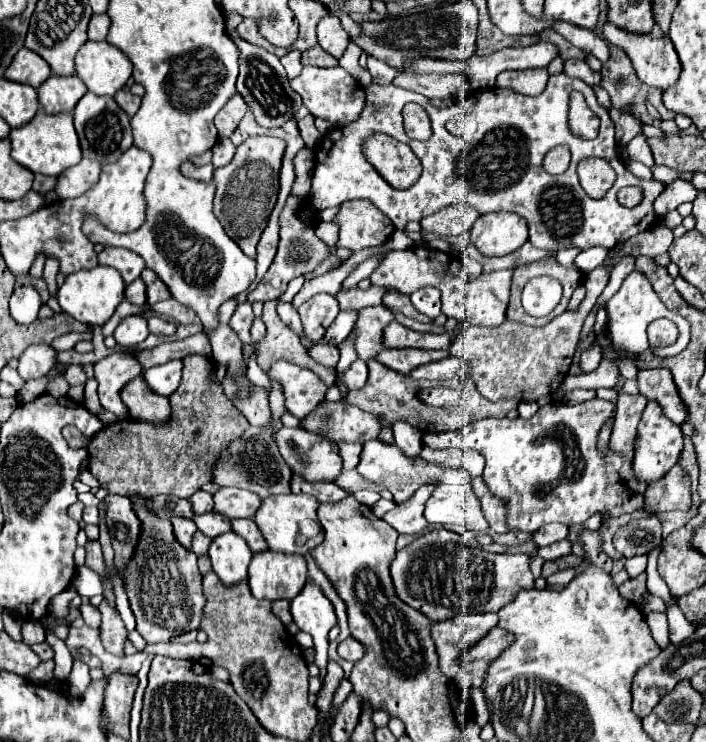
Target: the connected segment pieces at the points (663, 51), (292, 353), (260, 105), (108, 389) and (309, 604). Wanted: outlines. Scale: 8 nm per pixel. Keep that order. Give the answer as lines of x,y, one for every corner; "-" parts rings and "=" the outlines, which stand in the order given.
604,24
602,26
602,34
606,40
610,40
614,46
620,46
626,50
626,54
630,56
638,78
648,84
648,86
656,86
656,88
672,88
678,82
678,76
682,74
682,64
678,60
678,54
674,50
672,40
668,38
652,38
652,36
638,36
638,34
626,34
620,28
612,26
612,24
=
277,299
274,302
264,304
262,320
266,324
266,338
258,344
258,364
262,370
268,370
266,364
270,360
278,360
278,356
286,356
288,360
295,360
295,364
303,365
316,372
322,381
328,386
332,386
336,380
334,369
326,368
315,362
307,353
303,346
300,346
298,334
294,334
276,314
=
234,38
234,40
240,48
240,74
238,74
238,82
236,82
238,94
244,98
248,108
254,112
254,118
260,126
278,128
278,126
286,124
290,118
296,116
296,112
302,106
302,100
290,88
284,66
280,64
280,60
274,54
266,52
264,48
258,48
240,38
=
118,350
94,364
94,376
98,380
98,396
102,408
116,414
118,420
126,420
128,408
120,398
122,388
142,374
142,364
130,350
=
308,580
304,590
290,602
290,612
294,616
294,624
314,638
316,664
320,666
319,677
324,683
327,674
328,632
336,624
334,608
330,600
326,600
322,590

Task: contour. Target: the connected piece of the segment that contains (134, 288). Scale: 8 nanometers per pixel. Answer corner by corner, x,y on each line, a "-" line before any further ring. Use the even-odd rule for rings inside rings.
140,278
126,286
126,300
136,304
136,306
146,304
146,286
144,286
144,282

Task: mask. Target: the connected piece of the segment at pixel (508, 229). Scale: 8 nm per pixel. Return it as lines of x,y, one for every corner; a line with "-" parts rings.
482,214
472,226
470,240
484,256
506,256
528,240
528,226
518,214

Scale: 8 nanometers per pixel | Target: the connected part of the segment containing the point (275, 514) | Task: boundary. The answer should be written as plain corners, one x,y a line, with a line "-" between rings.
286,494
286,496
270,496
262,500
254,522
258,524
262,536
268,542
268,548
274,552
288,552
288,554
308,554
312,548
322,544
324,532
316,518
318,500
306,494

